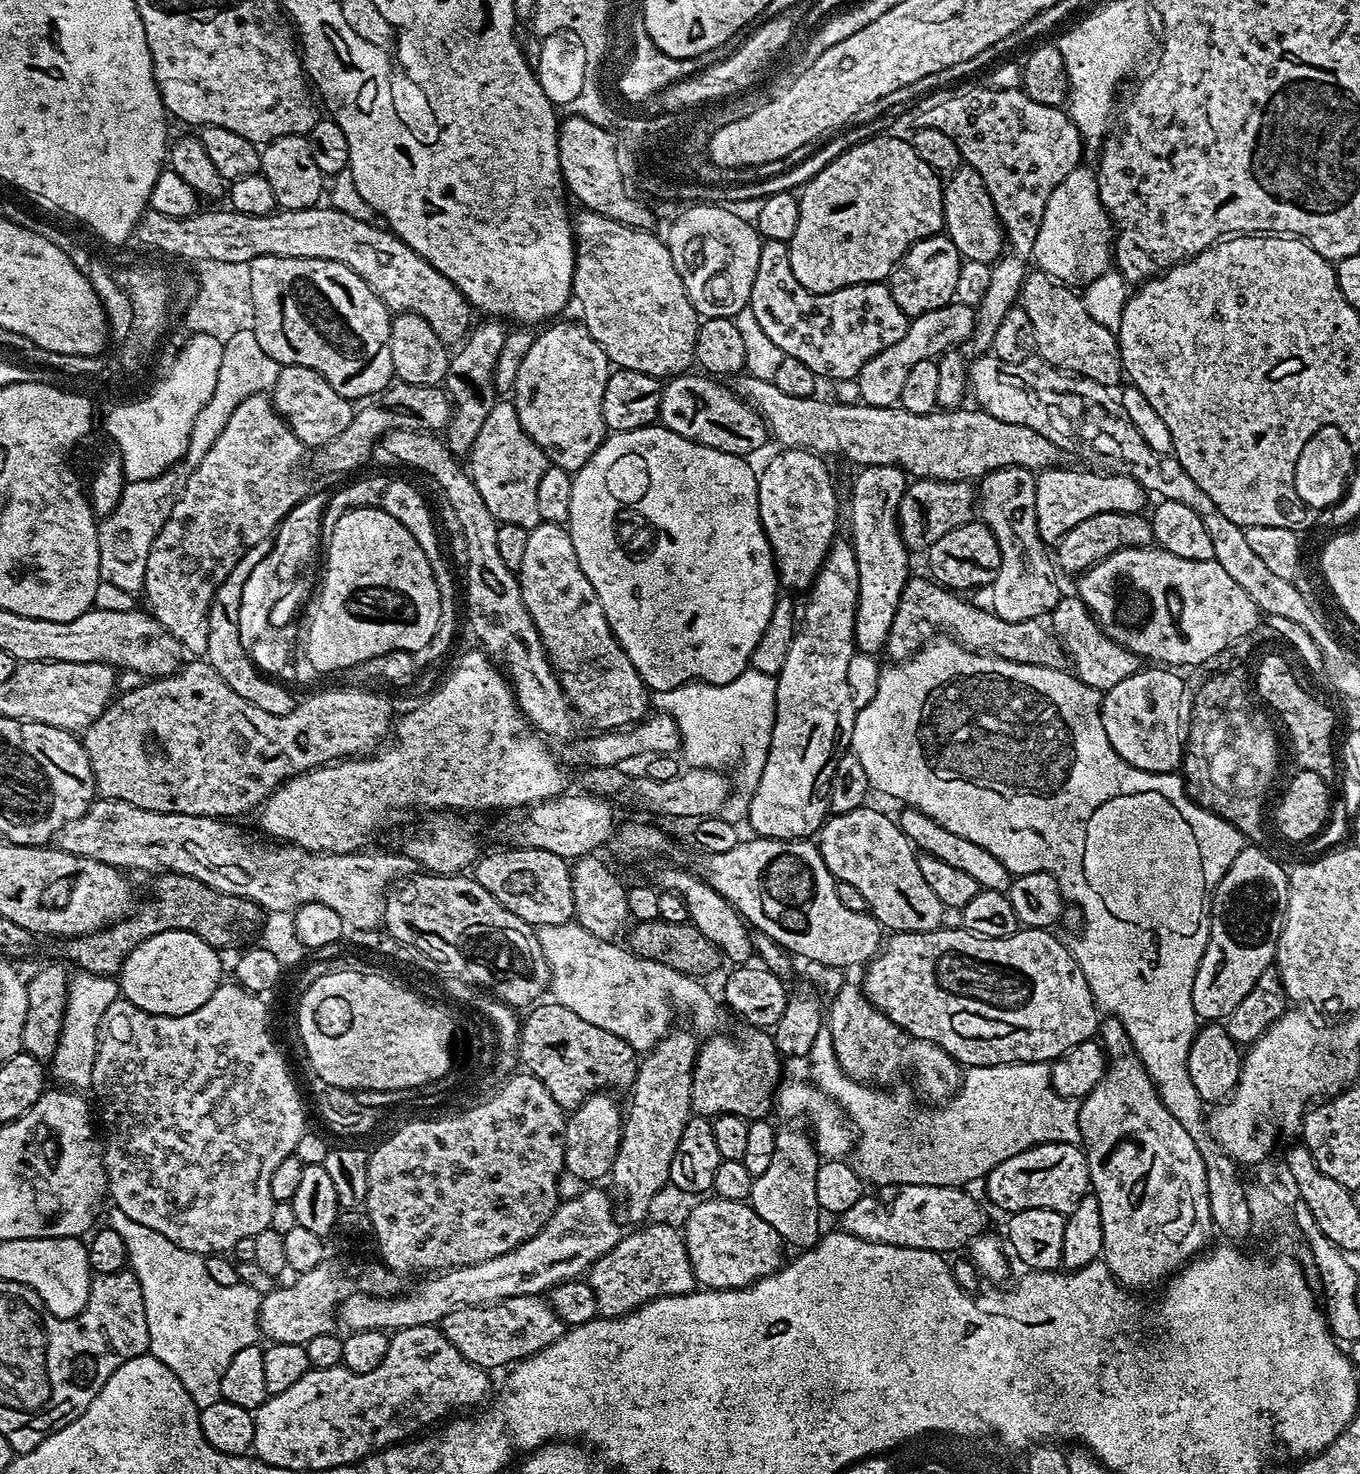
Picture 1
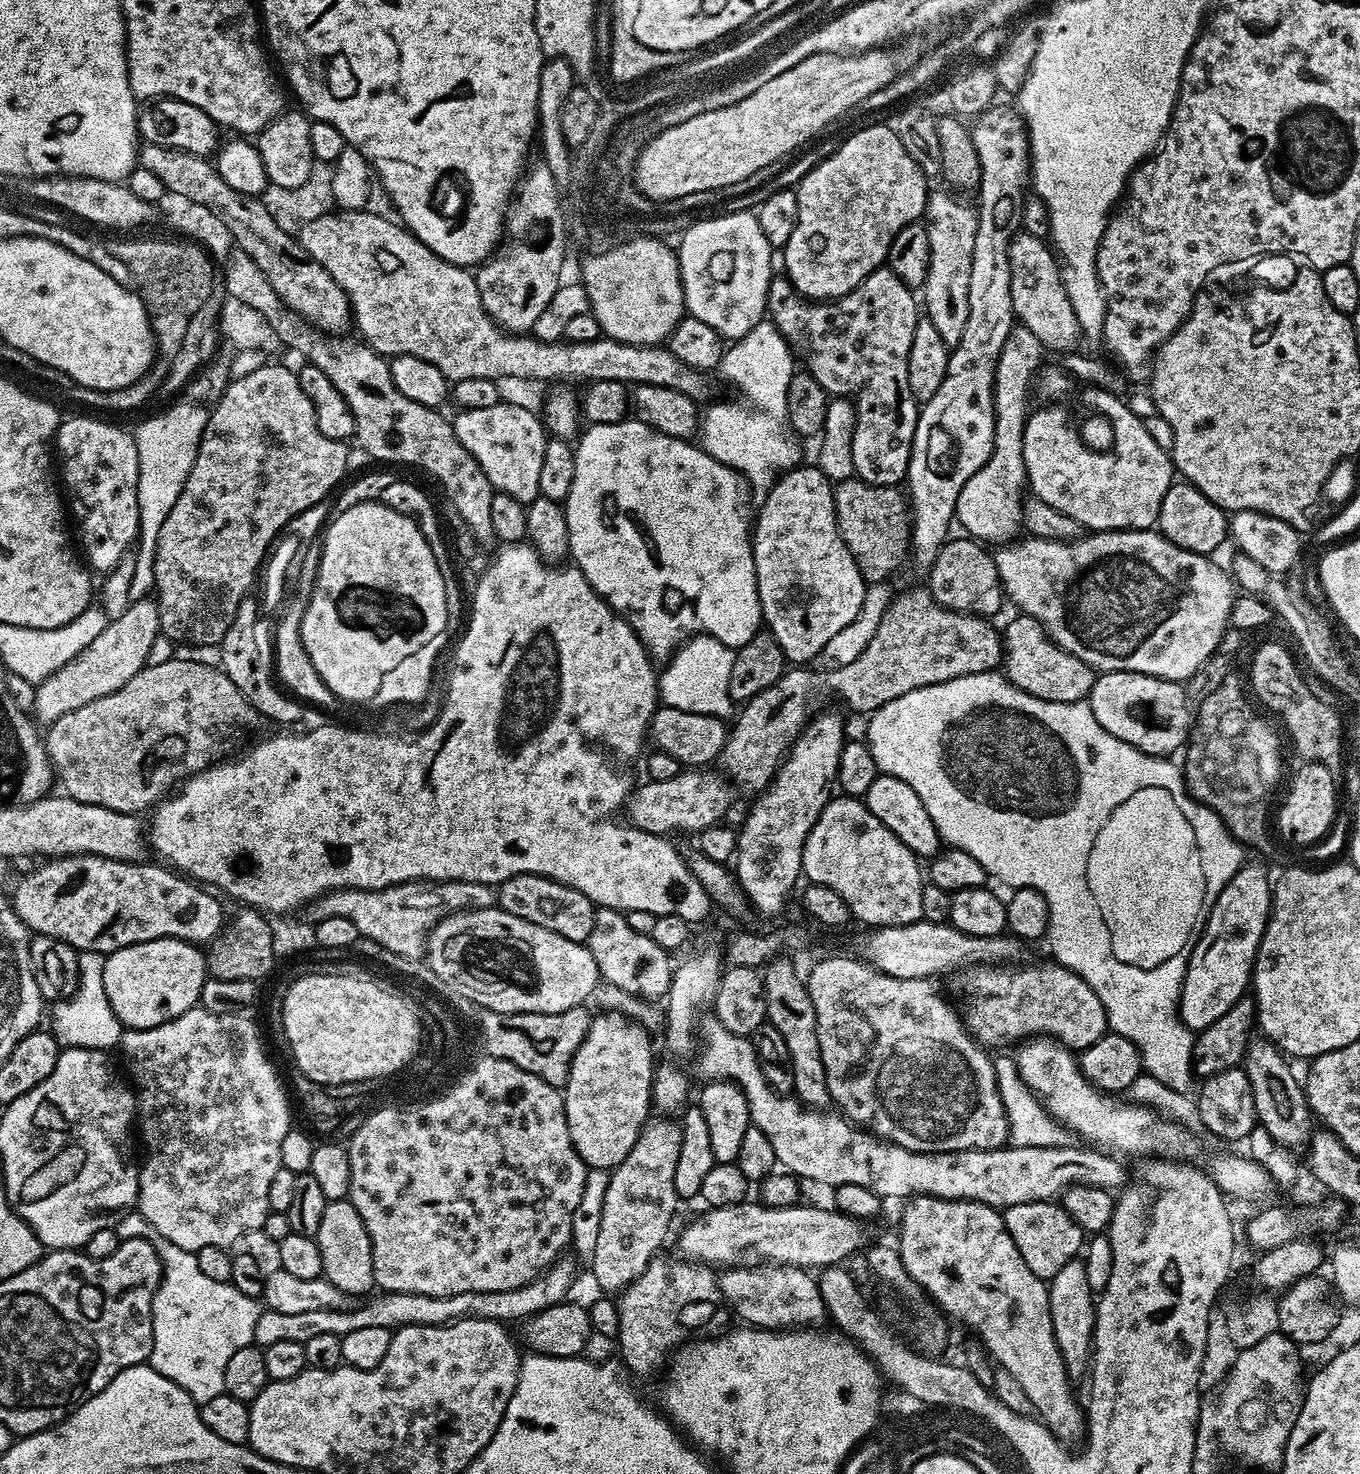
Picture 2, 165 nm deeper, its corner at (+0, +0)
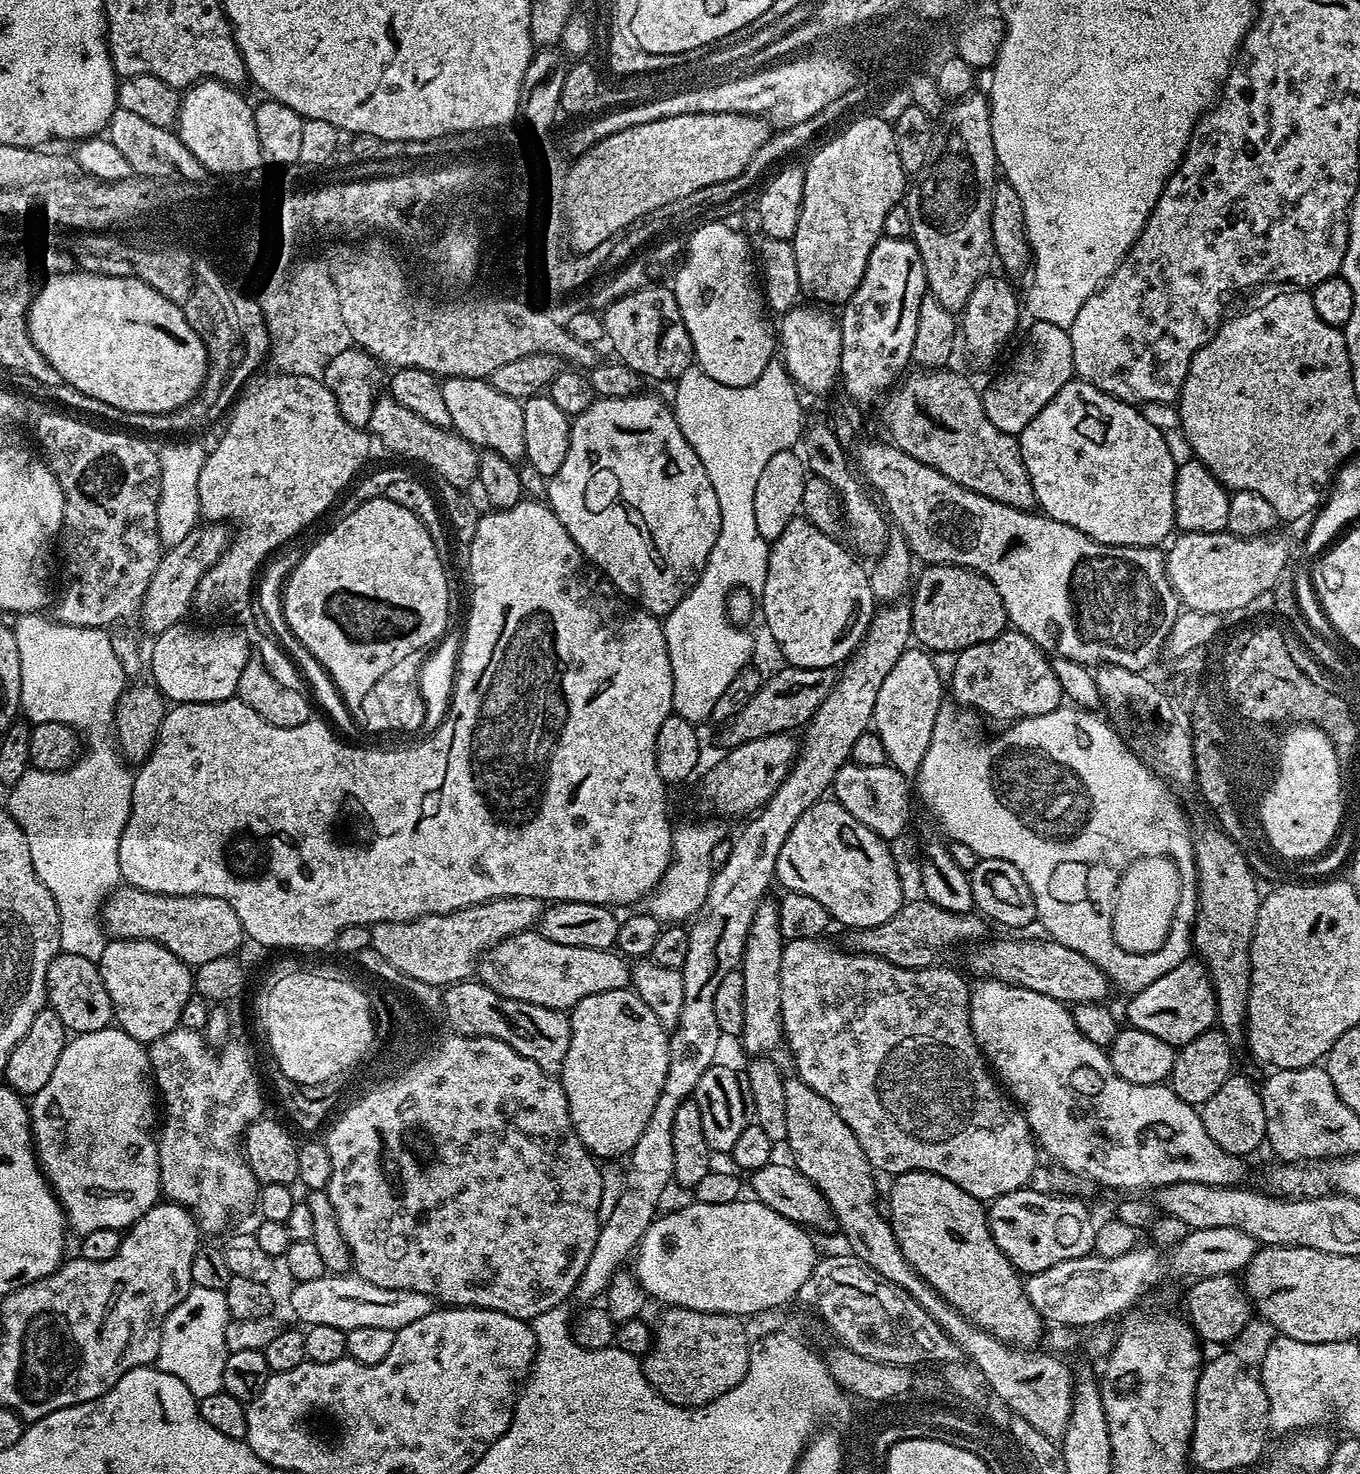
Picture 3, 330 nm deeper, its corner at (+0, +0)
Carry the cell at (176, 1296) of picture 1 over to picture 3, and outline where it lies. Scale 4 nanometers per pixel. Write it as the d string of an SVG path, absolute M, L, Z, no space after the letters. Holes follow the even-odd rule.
M193 1286L186 1294L186 1298L182 1298L182 1302L178 1302L178 1306L174 1306L174 1310L170 1310L170 1314L162 1326L160 1353L156 1356L155 1367L161 1368L166 1374L174 1374L174 1378L182 1381L186 1390L190 1390L190 1394L195 1396L197 1401L202 1398L210 1398L210 1394L218 1394L224 1386L222 1370L226 1366L226 1358L229 1354L226 1346L226 1326L229 1319L224 1293Z

